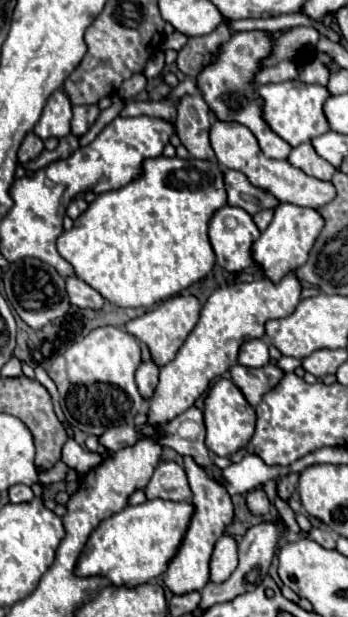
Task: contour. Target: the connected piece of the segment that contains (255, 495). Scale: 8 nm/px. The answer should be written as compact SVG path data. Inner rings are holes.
M261 487L249 491L245 503L253 515L267 515L269 513L269 499Z

